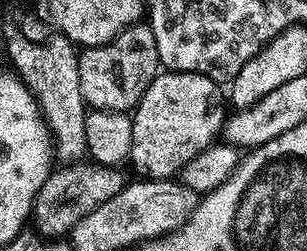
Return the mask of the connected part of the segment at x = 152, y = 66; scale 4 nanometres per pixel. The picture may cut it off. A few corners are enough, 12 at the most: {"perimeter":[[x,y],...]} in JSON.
{"perimeter":[[146,22],[79,52],[91,110],[130,113],[160,71]]}

